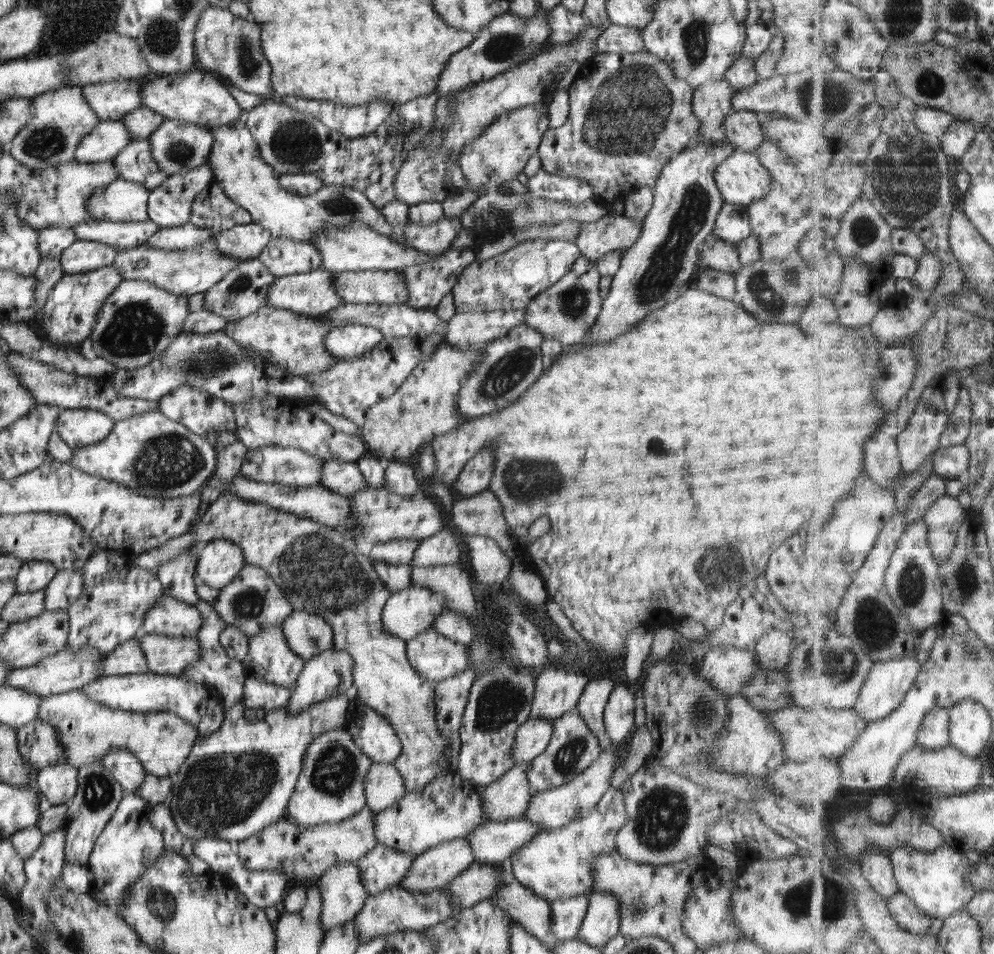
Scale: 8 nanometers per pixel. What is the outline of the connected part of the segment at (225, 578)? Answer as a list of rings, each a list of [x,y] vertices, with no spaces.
[[[213,540],[200,550],[195,573],[210,588],[222,589],[238,578],[245,566],[242,549],[233,542]]]

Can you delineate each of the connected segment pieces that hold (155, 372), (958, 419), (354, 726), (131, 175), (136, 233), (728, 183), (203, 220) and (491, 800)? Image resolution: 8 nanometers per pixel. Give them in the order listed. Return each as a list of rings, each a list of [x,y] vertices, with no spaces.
[[[224,330],[203,335],[182,332],[162,354],[146,366],[117,368],[104,376],[108,378],[114,392],[142,400],[159,401],[185,384],[230,404],[241,403],[252,397],[266,398],[272,395],[276,398],[315,398],[313,386],[304,377],[292,375],[285,367],[266,362],[262,355],[241,347]]]
[[[962,388],[960,402],[952,414],[952,421],[946,435],[943,436],[942,449],[948,449],[957,445],[967,445],[973,431],[973,416],[975,402],[971,395],[971,389]]]
[[[352,697],[349,719],[344,726],[360,750],[374,763],[394,764],[400,756],[402,743],[386,717]]]
[[[149,139],[133,140],[112,162],[124,180],[138,182],[150,191],[168,177],[152,158]]]
[[[94,219],[73,226],[76,241],[100,242],[118,249],[129,249],[145,245],[148,239],[158,233],[159,227],[153,220],[144,222],[112,222]]]
[[[734,150],[715,170],[714,180],[723,201],[744,205],[760,201],[771,189],[771,174],[755,152]]]
[[[220,185],[216,189],[202,190],[195,196],[189,218],[191,224],[206,228],[212,234],[253,222],[252,215],[243,206],[231,201]]]
[[[516,764],[503,778],[488,786],[478,786],[478,790],[487,822],[522,818],[534,793],[527,781],[524,764]]]

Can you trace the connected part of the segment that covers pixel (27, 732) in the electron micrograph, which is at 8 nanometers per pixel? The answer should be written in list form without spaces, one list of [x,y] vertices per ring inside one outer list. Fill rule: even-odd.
[[[36,718],[16,731],[20,754],[34,769],[54,765],[64,758],[57,730],[50,723]]]

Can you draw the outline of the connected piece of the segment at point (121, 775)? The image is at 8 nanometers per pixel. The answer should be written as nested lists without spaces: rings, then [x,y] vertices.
[[[113,748],[100,761],[127,793],[134,793],[145,781],[146,769],[139,762],[138,757],[126,749]]]

